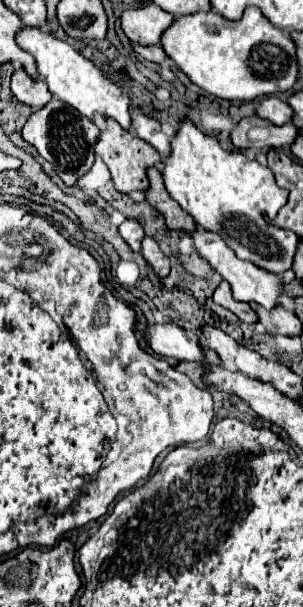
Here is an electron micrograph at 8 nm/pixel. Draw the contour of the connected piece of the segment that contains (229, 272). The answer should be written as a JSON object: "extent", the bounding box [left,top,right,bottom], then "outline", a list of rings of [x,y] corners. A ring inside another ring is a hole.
{"extent":[190,228,282,308],"outline":[[[196,228],[194,232],[190,232],[190,238],[194,242],[194,248],[196,252],[212,266],[214,272],[218,272],[232,288],[232,296],[234,300],[242,300],[242,302],[256,302],[264,308],[272,308],[274,304],[278,304],[278,294],[282,292],[282,284],[276,280],[274,274],[270,274],[268,270],[262,270],[258,268],[256,264],[252,262],[246,262],[246,260],[240,260],[232,248],[228,248],[224,244],[224,240],[214,234],[214,232],[208,232],[204,228]]]}

